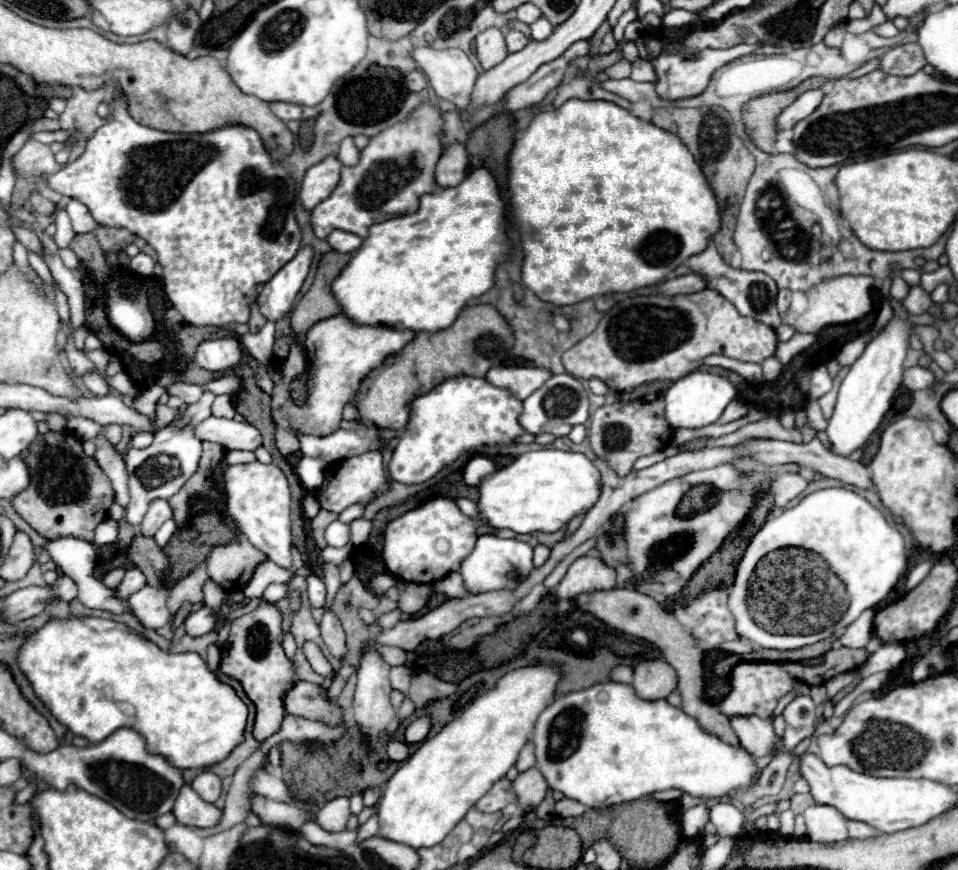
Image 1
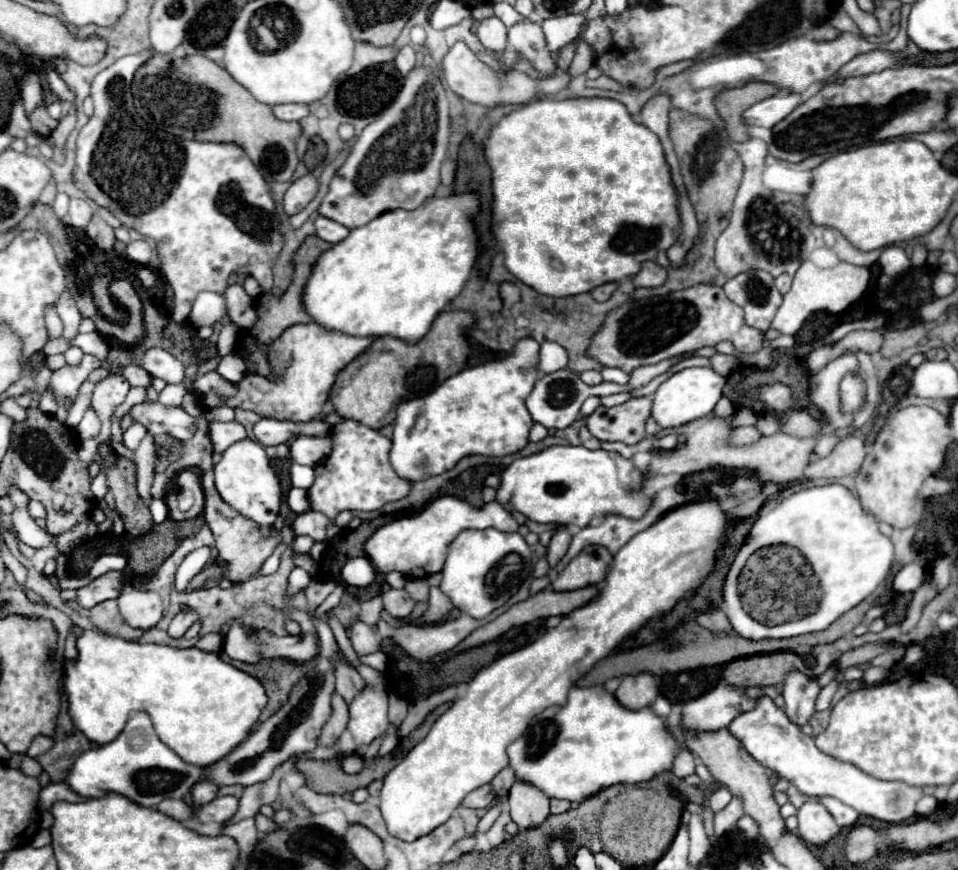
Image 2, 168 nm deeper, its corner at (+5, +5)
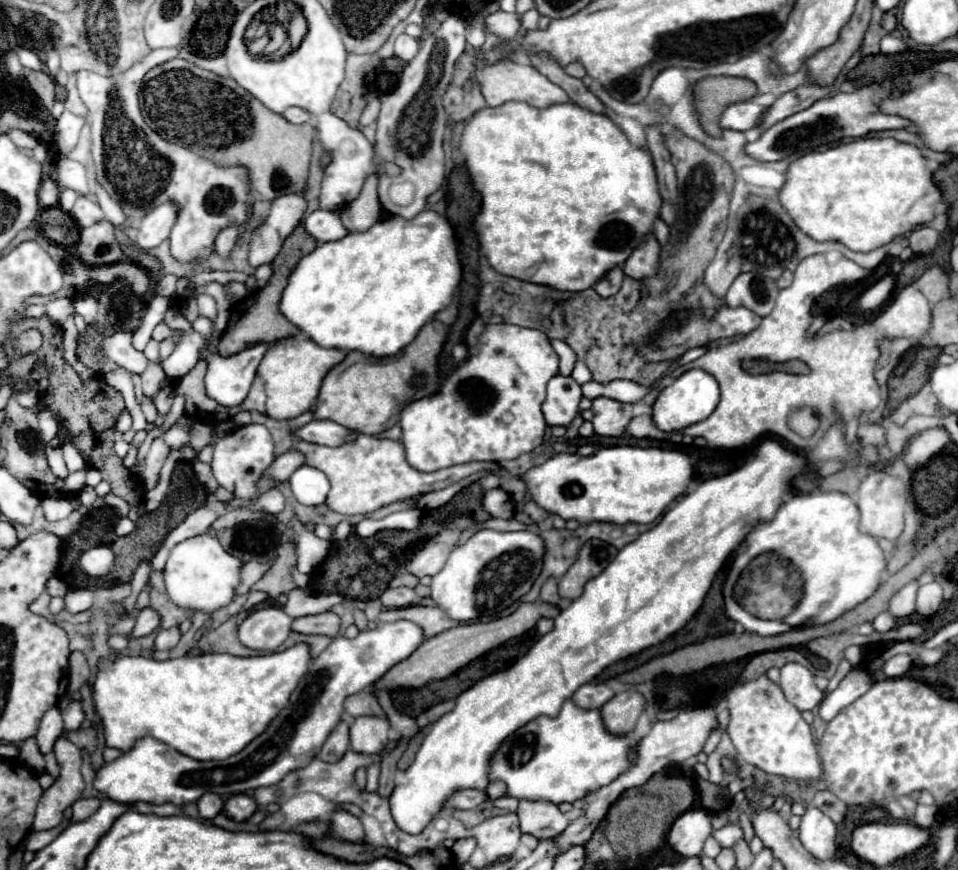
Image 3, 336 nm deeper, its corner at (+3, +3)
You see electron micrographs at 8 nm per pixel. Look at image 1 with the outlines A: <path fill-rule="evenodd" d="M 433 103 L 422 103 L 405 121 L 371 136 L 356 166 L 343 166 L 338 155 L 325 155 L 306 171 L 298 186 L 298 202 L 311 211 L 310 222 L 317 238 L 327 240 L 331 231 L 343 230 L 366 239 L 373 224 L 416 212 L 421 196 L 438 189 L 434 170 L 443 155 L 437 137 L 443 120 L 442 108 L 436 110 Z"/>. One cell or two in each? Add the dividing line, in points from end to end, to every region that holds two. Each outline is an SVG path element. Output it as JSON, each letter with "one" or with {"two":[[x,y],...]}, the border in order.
{"A":{"two":[[343,166],[340,169],[339,181],[335,188],[310,210]]}}

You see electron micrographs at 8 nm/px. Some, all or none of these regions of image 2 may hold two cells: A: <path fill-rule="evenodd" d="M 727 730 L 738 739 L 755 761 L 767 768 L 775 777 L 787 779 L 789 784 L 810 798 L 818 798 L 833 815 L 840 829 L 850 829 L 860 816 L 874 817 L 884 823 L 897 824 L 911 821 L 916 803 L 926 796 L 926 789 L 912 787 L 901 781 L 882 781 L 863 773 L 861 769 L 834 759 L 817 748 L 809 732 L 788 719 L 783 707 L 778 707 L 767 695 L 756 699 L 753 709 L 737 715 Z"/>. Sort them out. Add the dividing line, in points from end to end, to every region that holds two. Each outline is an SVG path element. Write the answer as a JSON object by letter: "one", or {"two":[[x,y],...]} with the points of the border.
{"A":{"two":[[818,798],[823,795],[836,798],[851,806],[860,815]]}}

